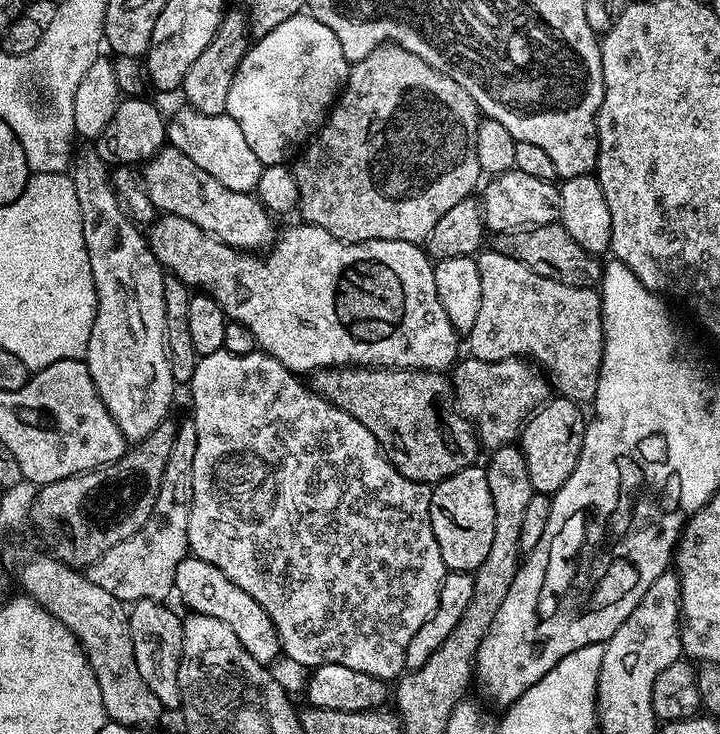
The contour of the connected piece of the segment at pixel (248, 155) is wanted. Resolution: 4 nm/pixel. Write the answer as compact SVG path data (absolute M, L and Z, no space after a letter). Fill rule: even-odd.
M181 106L166 124L166 140L173 148L178 148L198 162L206 174L214 174L222 186L230 186L230 190L255 193L259 186L259 178L265 165L260 163L258 154L250 150L250 142L246 142L246 134L242 134L242 126L234 122L227 114L211 116L198 110Z

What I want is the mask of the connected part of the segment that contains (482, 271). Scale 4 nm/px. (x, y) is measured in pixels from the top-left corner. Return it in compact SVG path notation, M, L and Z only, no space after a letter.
M495 250L481 251L475 261L478 266L478 278L482 278L482 306L478 309L474 326L466 334L466 348L472 351L469 352L471 359L527 358L537 365L548 364L547 379L559 395L577 402L591 401L596 394L596 383L600 377L600 363L604 353L604 315L600 309L599 291L554 282L554 278L534 274L530 266L522 266L522 262L514 262L514 258L506 258L506 254Z

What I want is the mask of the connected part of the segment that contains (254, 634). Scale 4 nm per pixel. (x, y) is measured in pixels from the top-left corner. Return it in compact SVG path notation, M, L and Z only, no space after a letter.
M191 554L185 556L182 562L178 562L174 592L177 597L180 595L180 600L188 607L189 613L201 612L210 618L226 622L226 626L238 634L238 642L246 646L246 650L259 664L268 666L276 656L281 655L280 639L266 610L262 610L262 606L258 606L250 594L234 586L234 582L230 582L230 578L226 578L218 566L210 566L210 562L202 562Z

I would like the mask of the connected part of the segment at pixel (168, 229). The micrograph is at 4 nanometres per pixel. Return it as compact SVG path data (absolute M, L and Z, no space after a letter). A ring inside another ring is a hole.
M167 214L157 215L147 229L146 239L161 268L177 276L182 283L188 285L189 289L199 290L201 293L213 296L222 306L224 315L229 320L237 320L242 326L246 326L246 330L250 330L250 334L254 334L259 351L268 352L274 358L278 358L278 362L282 362L282 366L286 366L291 372L311 374L317 372L319 368L348 365L362 368L419 368L425 372L444 372L457 363L456 351L462 348L462 340L450 322L450 318L446 318L446 310L442 310L442 302L438 302L432 273L434 264L420 244L411 244L401 240L364 240L360 244L345 244L343 240L334 238L318 226L297 222L293 228L288 228L285 232L283 229L277 235L274 243L267 249L268 257L260 261L256 257L259 255L248 250L237 251L231 248L229 244L222 242L216 236L211 236L206 230L194 226L194 222L181 216Z

